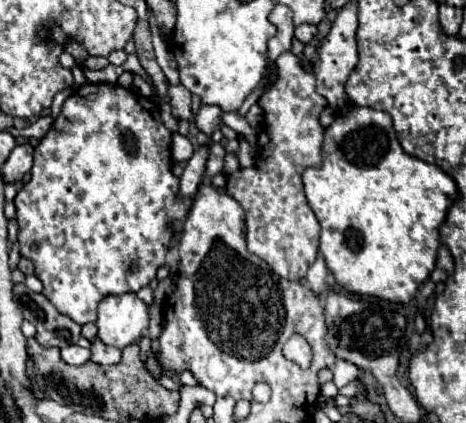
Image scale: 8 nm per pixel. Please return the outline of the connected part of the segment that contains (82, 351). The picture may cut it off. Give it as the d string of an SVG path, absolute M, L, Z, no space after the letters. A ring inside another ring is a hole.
M69 345L69 347L61 349L61 357L69 365L83 365L91 359L91 349L85 349L85 347L79 347L79 345Z

